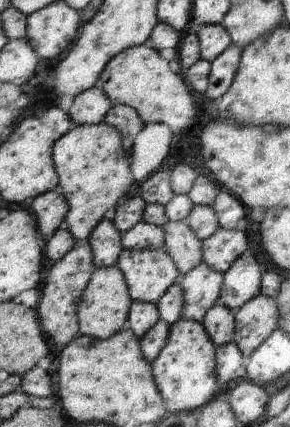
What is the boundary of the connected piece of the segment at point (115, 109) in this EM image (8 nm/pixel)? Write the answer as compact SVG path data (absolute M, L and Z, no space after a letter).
M114 105L106 115L104 122L121 131L123 145L131 157L136 136L144 130L146 125L138 111L128 105Z

